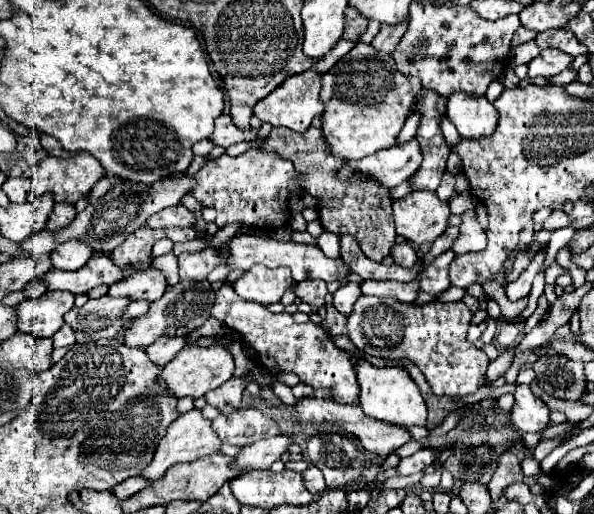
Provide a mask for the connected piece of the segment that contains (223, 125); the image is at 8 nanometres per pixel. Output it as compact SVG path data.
M220 115L216 119L216 129L214 133L210 135L210 139L216 143L216 145L222 145L222 147L230 147L234 143L240 143L240 141L252 141L256 139L260 133L260 129L240 129L232 123L232 117L230 115Z

